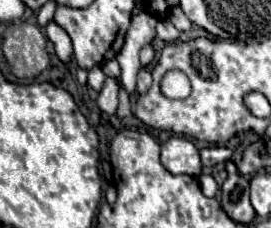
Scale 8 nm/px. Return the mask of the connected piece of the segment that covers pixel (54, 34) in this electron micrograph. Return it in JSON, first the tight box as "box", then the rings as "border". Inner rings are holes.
{"box":[45,23,73,65],"border":[[[49,23],[49,25],[45,27],[45,33],[47,33],[49,41],[53,43],[55,55],[59,57],[59,61],[65,63],[65,65],[69,65],[69,63],[71,63],[71,57],[73,57],[73,47],[71,47],[69,35],[67,35],[59,25],[55,25],[55,23]]]}

